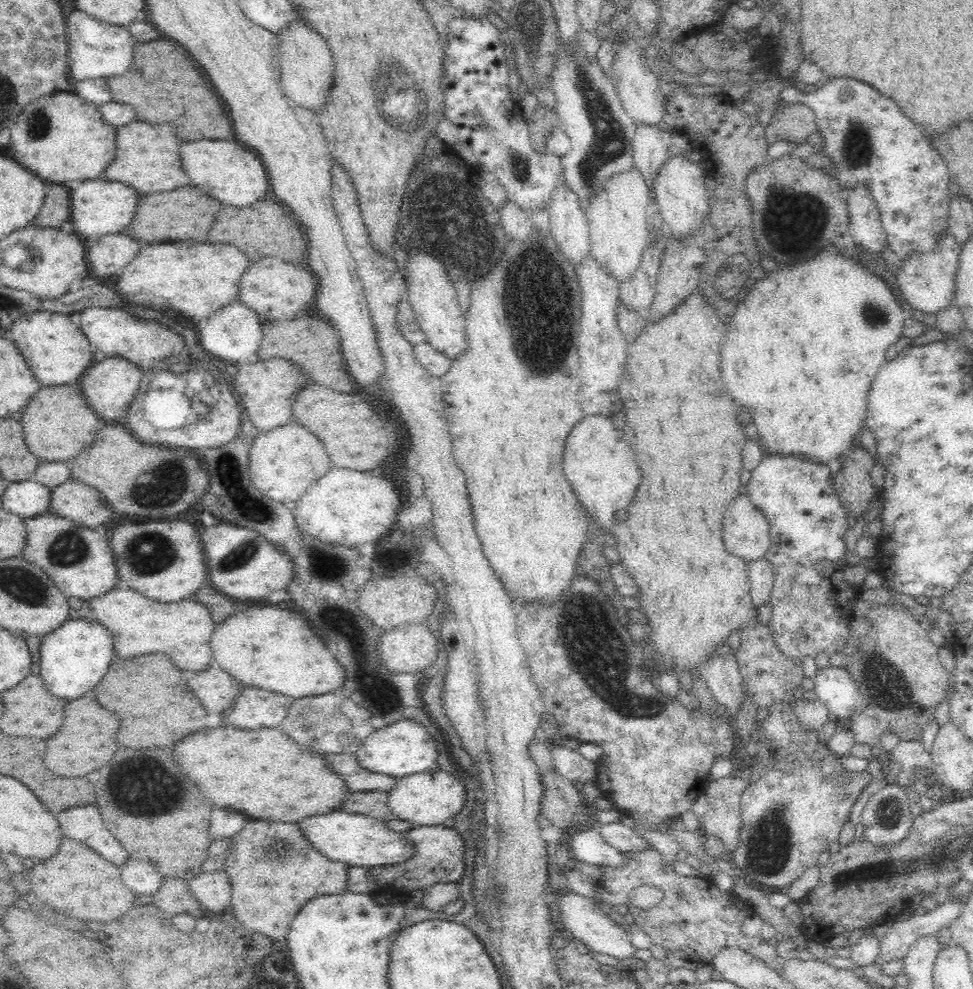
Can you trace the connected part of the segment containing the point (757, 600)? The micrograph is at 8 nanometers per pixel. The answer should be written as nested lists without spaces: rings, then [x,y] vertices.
[[[766,559],[747,563],[749,594],[754,610],[770,603],[774,583],[772,564]]]

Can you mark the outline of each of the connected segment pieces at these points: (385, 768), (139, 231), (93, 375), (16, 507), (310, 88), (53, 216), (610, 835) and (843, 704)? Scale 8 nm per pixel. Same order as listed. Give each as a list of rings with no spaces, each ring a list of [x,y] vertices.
[[[398,720],[382,729],[373,730],[357,748],[355,755],[360,767],[398,779],[436,768],[438,748],[436,748],[436,740],[424,730],[424,726],[412,720]]]
[[[184,186],[172,192],[148,194],[140,200],[138,212],[132,224],[124,228],[124,232],[134,240],[142,242],[168,242],[168,240],[196,240],[206,242],[208,230],[214,224],[214,216],[220,210],[220,202],[208,198],[202,192],[192,190],[192,186]]]
[[[98,356],[82,375],[81,392],[100,418],[122,420],[138,392],[143,373],[135,364],[124,358]]]
[[[34,480],[7,482],[2,494],[2,506],[22,519],[36,517],[48,511],[51,488]]]
[[[296,18],[291,22],[291,27],[282,31],[276,37],[280,50],[280,68],[282,68],[282,86],[284,92],[302,108],[318,112],[330,94],[332,76],[334,76],[334,60],[330,48],[324,38],[316,30],[308,27],[302,19]]]
[[[48,183],[42,210],[33,219],[33,226],[40,228],[60,228],[70,218],[70,190],[62,185]]]
[[[620,821],[602,824],[598,830],[602,839],[621,853],[626,851],[640,852],[640,850],[652,848],[644,841],[644,836]]]
[[[828,667],[818,671],[813,679],[816,700],[826,706],[832,719],[850,718],[859,711],[857,699],[859,697],[858,684],[850,678],[847,670]]]

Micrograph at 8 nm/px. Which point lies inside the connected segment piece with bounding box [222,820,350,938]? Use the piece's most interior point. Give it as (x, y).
(267, 892)

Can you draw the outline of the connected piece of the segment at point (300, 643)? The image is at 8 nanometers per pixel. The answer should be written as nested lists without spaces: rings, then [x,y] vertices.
[[[272,606],[235,612],[214,628],[210,649],[217,666],[241,686],[258,687],[298,699],[344,690],[344,670],[330,650],[310,632],[304,616]]]

